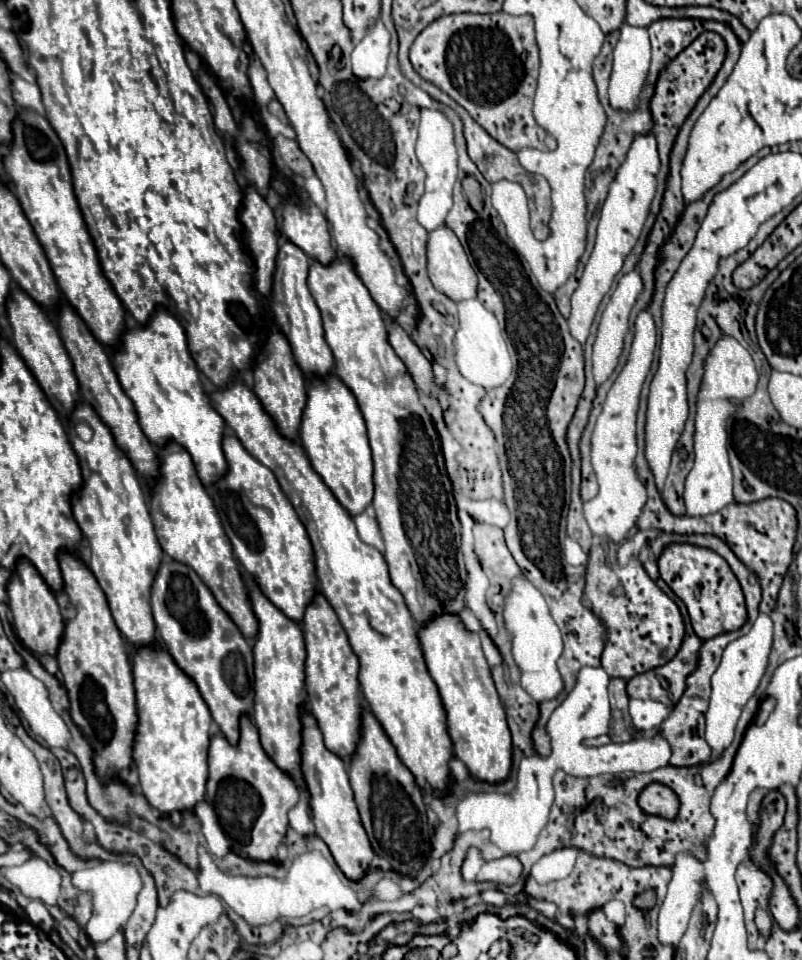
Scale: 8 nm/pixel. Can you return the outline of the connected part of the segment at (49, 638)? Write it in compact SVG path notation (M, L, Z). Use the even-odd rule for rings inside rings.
M19 558L15 564L15 570L9 576L7 584L7 596L9 596L9 610L13 614L15 630L21 642L33 650L33 652L47 652L51 656L57 654L61 634L63 634L63 616L59 612L59 604L55 600L53 590L47 586L47 582L41 578L37 568L27 560Z

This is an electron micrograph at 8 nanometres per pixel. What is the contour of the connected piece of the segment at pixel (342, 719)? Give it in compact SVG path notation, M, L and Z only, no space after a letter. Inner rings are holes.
M321 592L313 596L307 604L301 620L305 636L305 694L311 714L317 718L317 724L323 732L325 746L341 758L349 758L357 746L357 736L361 728L361 696L359 696L359 660L353 654L345 630L337 620L335 610L325 600ZM313 628L317 628L313 636Z

